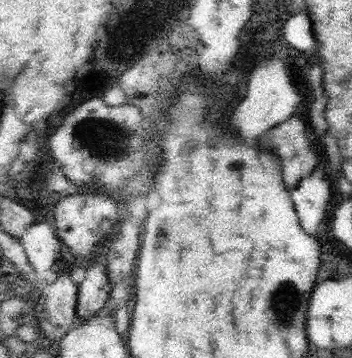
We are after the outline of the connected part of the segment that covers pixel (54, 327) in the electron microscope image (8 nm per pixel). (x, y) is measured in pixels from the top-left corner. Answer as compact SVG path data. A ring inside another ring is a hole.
M58 272L56 282L42 288L40 302L36 304L38 330L48 340L62 342L68 330L78 322L80 306L80 282L72 278L70 272Z

